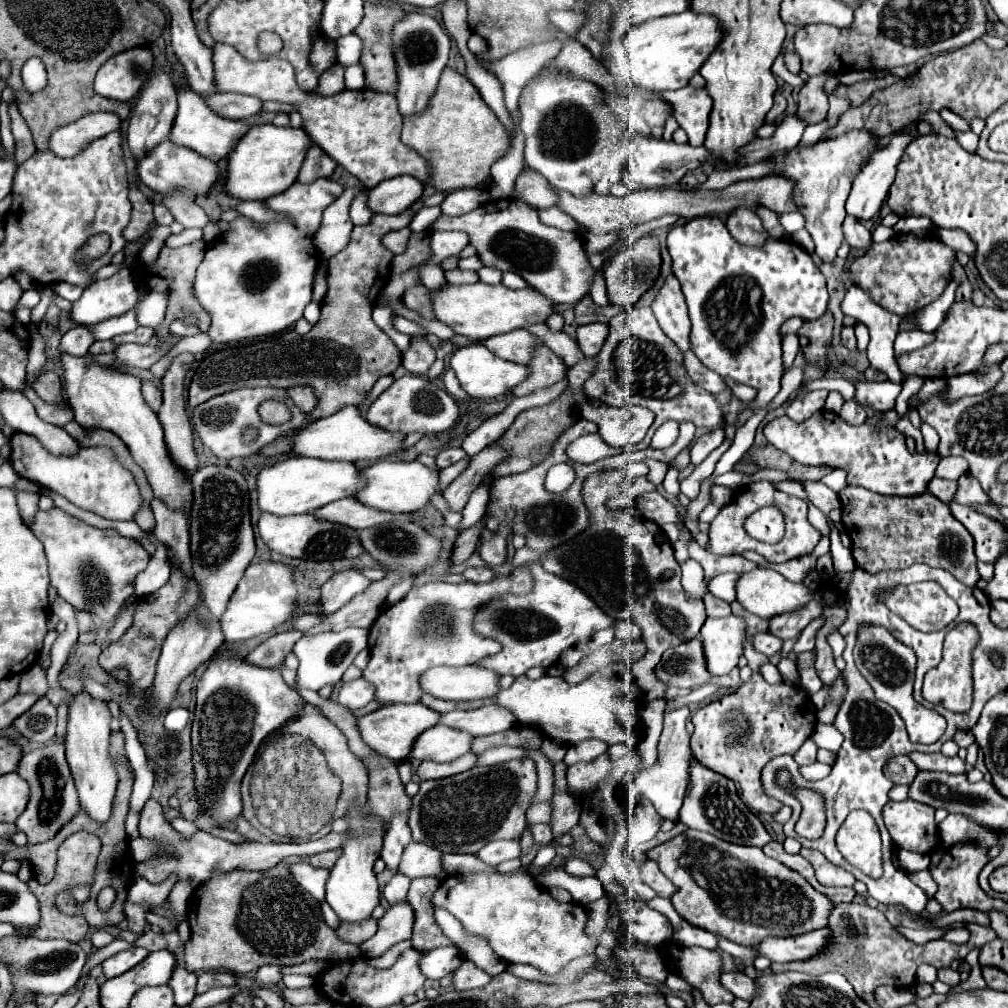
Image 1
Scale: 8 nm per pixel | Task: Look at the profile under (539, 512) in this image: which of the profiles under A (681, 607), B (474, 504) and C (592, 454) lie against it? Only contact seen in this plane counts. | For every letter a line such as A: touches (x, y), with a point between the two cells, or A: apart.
A: touches (586, 509)
B: touches (487, 501)
C: touches (577, 461)

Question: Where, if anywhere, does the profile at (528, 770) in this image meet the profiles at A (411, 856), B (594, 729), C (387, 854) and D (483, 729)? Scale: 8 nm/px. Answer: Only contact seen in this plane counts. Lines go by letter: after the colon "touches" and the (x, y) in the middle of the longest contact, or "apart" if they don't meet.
A: touches (428, 845)
B: apart
C: touches (409, 827)
D: apart

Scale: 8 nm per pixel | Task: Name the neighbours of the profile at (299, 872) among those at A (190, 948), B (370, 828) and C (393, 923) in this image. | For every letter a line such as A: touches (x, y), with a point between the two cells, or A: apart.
A: touches (299, 885)
B: touches (325, 885)
C: apart

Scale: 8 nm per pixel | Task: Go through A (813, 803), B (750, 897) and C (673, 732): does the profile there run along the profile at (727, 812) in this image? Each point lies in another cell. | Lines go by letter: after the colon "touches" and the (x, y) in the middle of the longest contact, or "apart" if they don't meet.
A: apart
B: touches (723, 839)
C: touches (686, 790)

